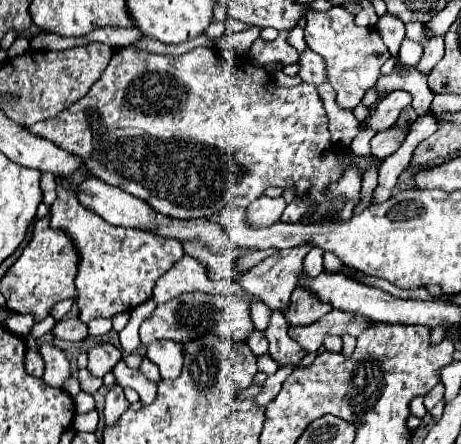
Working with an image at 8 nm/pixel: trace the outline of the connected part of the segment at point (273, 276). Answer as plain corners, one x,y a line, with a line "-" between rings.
300,244
296,248
274,252
272,256
268,256
264,262
260,262
258,266
254,266
250,272
246,272
242,276
242,280
240,280
242,290
258,296
272,312
286,314
286,310
290,306
290,294
298,286
298,276
302,272
302,260
310,252
310,248
314,248
314,244

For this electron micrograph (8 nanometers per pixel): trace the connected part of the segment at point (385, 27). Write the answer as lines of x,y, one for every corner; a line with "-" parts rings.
384,14
378,22
378,34
382,36
384,44
388,46
390,54
396,58
396,68
400,66
400,60
398,60
398,48
400,48
400,42
404,40
404,24
392,16
392,14

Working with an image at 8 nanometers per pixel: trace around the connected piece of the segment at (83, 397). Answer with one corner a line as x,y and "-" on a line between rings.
82,391
74,398
74,403
76,414
86,413
95,409
94,398

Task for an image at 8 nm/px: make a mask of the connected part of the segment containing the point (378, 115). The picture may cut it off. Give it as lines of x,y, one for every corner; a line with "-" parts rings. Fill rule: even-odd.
404,90
390,92
376,108
376,112
358,124
358,128
372,128
372,130
388,130
400,116
400,112
412,102
412,96

